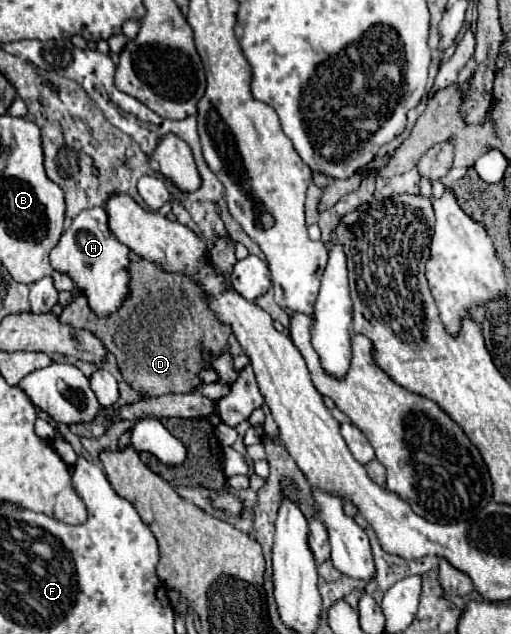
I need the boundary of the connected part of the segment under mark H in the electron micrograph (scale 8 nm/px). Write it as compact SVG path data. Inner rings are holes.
M103 207L83 209L73 219L71 227L61 235L61 241L51 251L51 265L77 283L77 289L89 299L89 305L97 315L113 313L129 295L129 247L119 243L109 231Z

